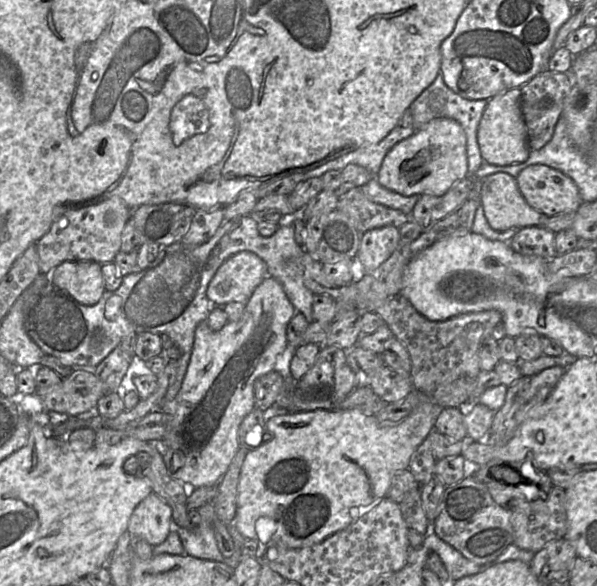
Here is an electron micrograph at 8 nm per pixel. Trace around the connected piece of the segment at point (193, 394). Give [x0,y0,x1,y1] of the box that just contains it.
[156,275,297,488]

